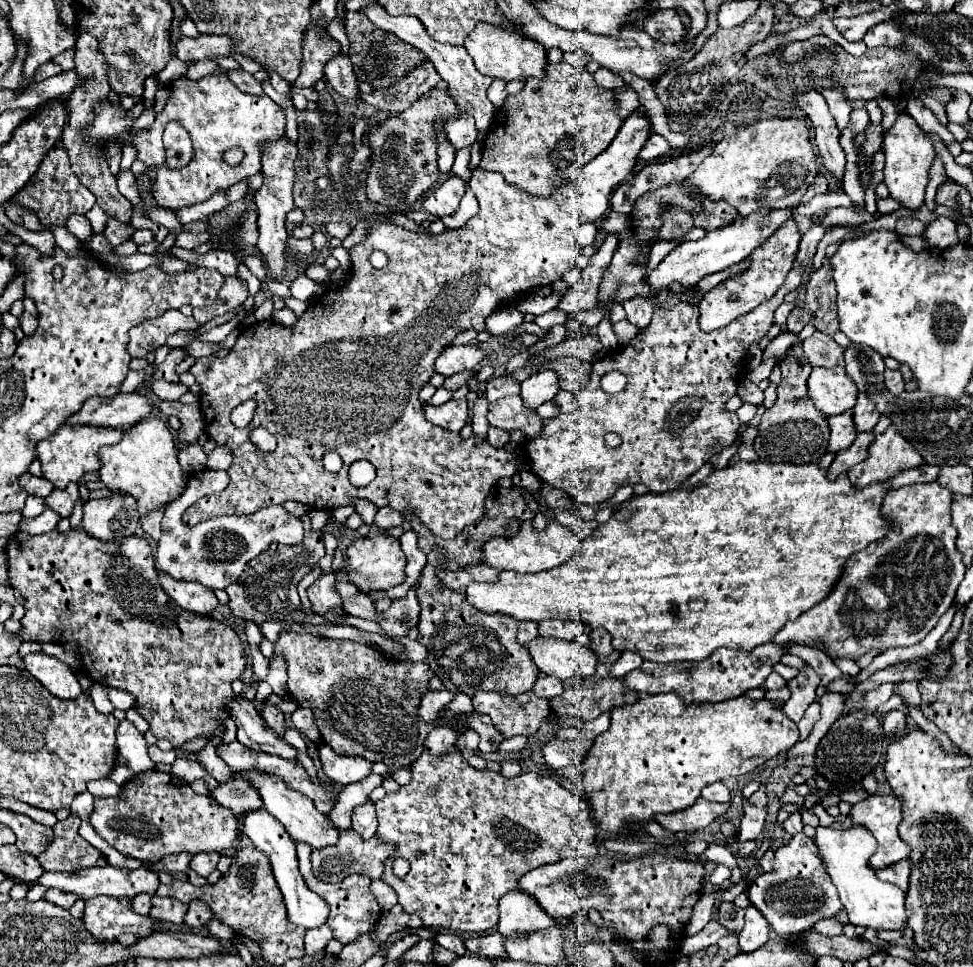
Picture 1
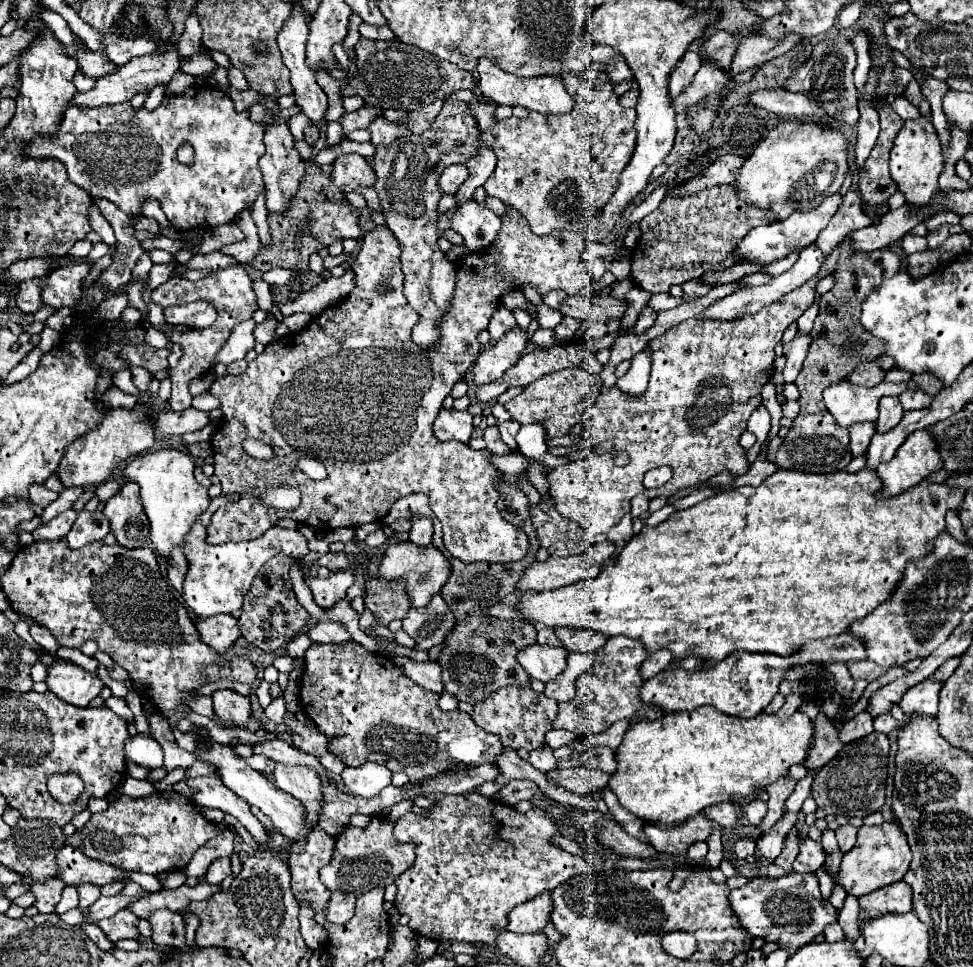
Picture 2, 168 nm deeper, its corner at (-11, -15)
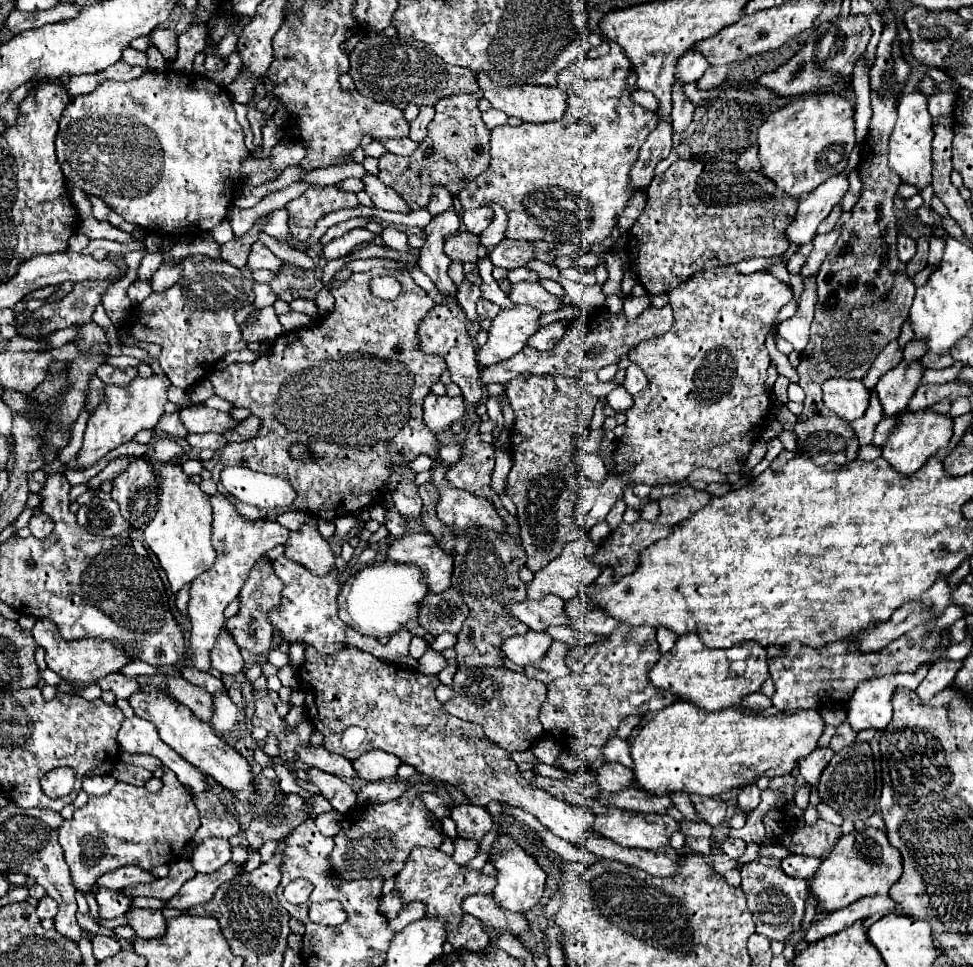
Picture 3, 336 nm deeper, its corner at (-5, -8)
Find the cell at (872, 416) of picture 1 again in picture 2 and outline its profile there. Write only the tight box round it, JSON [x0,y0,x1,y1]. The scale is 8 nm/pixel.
[876,396,904,434]

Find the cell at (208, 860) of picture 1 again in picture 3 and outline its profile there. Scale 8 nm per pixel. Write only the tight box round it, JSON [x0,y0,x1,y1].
[190,839,230,873]

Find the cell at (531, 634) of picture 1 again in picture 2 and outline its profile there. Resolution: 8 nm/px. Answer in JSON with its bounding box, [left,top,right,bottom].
[538,628,560,646]

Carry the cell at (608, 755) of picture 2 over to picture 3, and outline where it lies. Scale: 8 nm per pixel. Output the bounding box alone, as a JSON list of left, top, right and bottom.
[602,737,632,767]

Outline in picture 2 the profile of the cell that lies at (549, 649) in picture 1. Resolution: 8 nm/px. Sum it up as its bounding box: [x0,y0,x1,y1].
[518,644,566,682]

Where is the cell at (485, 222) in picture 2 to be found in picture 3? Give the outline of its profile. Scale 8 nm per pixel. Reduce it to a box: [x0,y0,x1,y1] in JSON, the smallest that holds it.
[462,207,494,235]

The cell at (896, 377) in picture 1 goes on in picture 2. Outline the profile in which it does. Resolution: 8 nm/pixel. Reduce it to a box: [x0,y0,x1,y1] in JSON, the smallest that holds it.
[898,390,932,410]

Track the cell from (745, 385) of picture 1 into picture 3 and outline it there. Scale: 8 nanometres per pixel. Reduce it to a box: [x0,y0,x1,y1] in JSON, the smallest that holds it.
[778,430,799,454]

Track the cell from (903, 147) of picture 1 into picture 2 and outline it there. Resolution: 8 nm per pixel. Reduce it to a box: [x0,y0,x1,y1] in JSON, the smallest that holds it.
[890,116,944,206]

